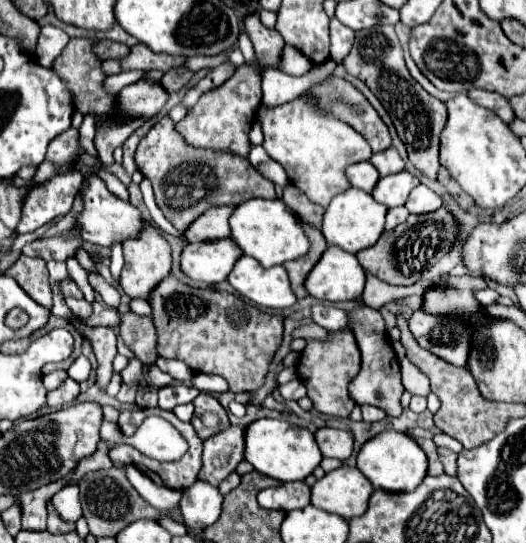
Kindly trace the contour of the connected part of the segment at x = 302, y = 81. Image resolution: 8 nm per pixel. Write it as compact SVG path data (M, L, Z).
M328 59L324 65L310 69L302 77L292 77L292 75L286 75L284 71L264 69L264 73L262 73L262 93L264 93L262 105L274 107L274 105L282 105L282 103L296 99L302 91L306 91L306 87L310 87L312 83L322 83L328 75L332 75L334 67L336 67L336 63L332 59Z

